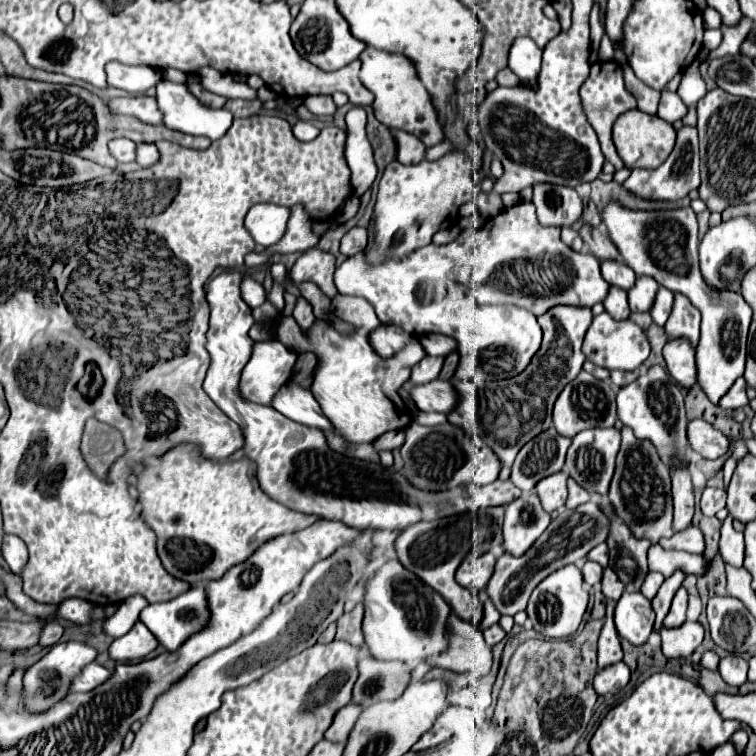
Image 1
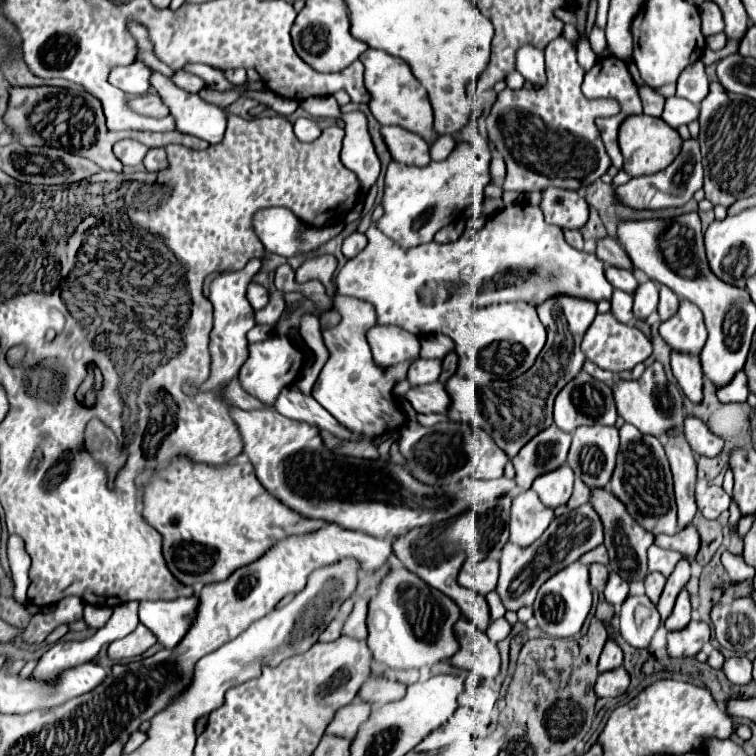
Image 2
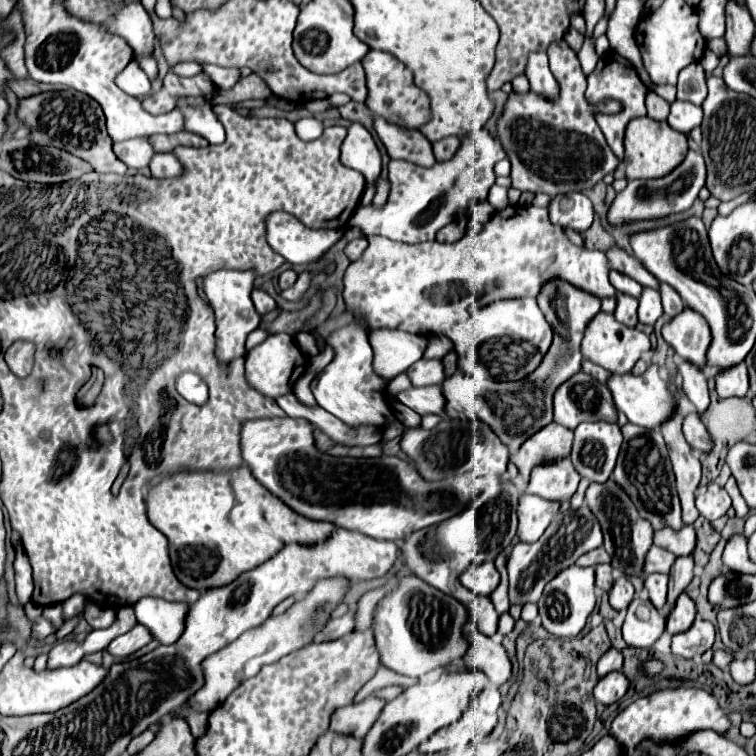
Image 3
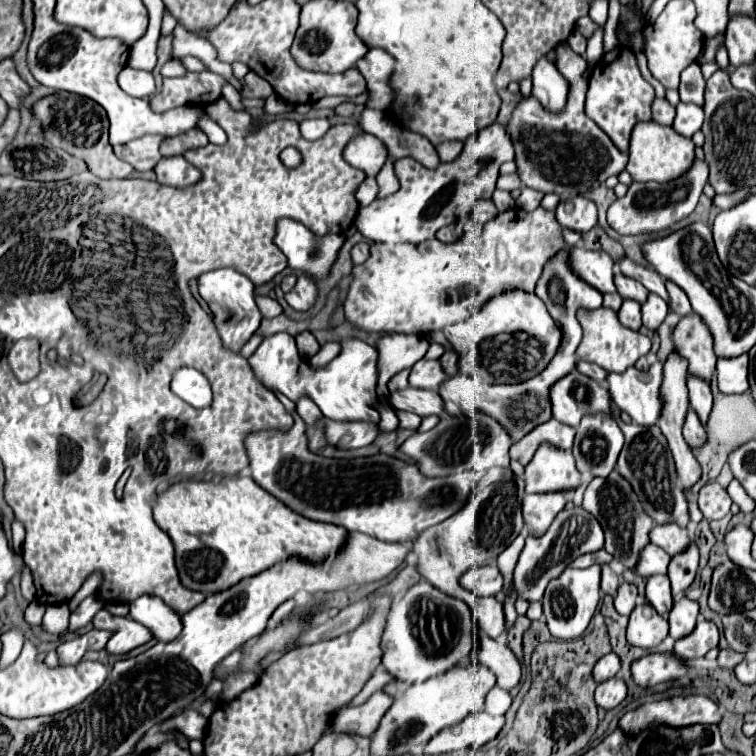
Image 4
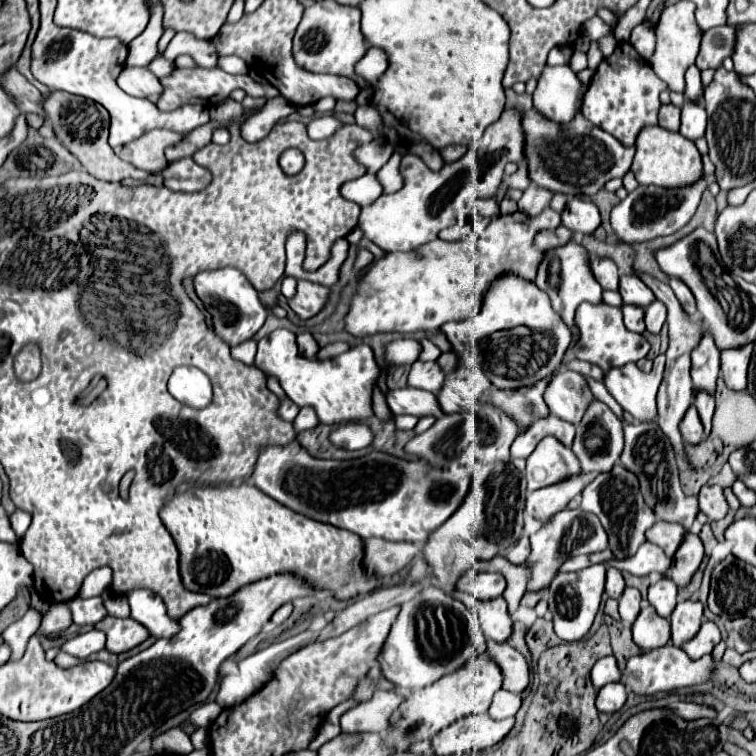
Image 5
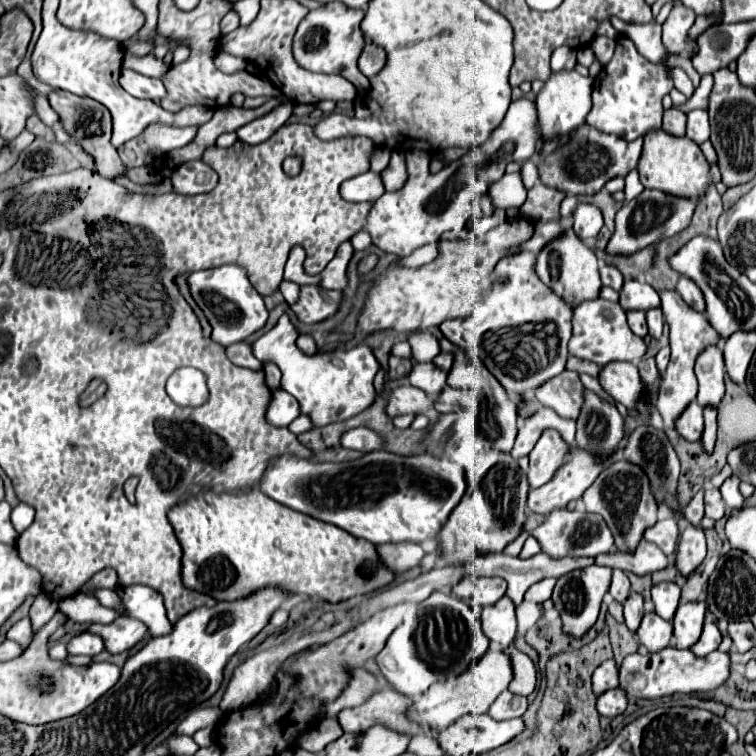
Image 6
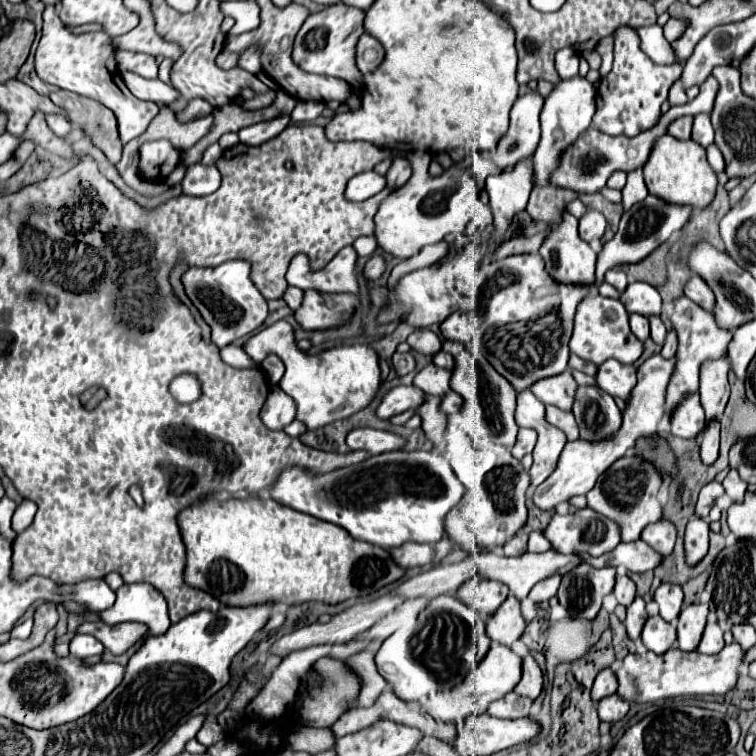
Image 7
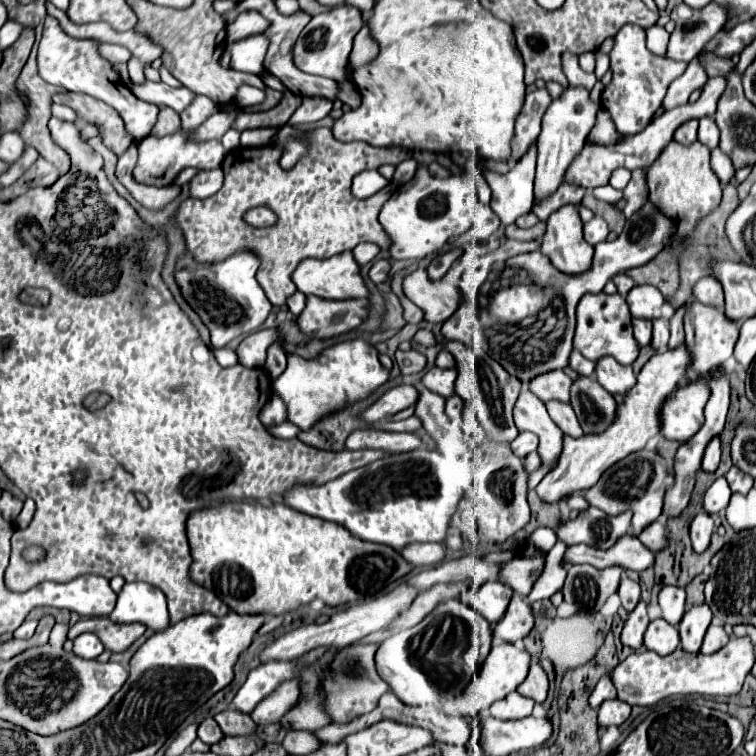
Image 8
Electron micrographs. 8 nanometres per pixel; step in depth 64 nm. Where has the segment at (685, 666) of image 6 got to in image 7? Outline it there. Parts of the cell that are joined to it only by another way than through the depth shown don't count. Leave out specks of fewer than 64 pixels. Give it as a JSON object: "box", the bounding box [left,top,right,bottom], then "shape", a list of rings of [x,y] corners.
{"box":[618,642,744,702],"shape":[[[734,642],[724,646],[718,654],[704,656],[698,652],[682,652],[670,648],[666,654],[628,654],[620,664],[620,688],[618,694],[628,702],[656,702],[674,696],[696,694],[726,694],[734,688],[738,678],[738,666],[742,664],[744,650]]]}

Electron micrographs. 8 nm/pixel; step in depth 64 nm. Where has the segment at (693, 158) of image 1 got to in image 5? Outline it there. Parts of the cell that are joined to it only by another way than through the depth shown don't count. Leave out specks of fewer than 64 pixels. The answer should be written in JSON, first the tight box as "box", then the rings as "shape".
{"box":[610,176,706,244],"shape":[[[704,176],[688,186],[680,188],[660,188],[660,186],[638,186],[624,200],[620,200],[610,212],[610,224],[618,240],[632,244],[652,240],[656,236],[668,236],[682,228],[696,212],[702,192],[706,190]]]}

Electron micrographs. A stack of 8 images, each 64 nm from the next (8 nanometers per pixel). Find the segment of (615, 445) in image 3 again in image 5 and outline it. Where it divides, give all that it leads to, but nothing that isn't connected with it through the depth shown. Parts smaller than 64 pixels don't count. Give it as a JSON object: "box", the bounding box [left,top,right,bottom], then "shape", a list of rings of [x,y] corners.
{"box":[574,402,624,472],"shape":[[[594,402],[586,410],[584,418],[576,426],[576,438],[574,438],[574,454],[580,460],[582,472],[610,472],[612,466],[618,462],[620,452],[624,446],[624,432],[622,432],[622,422],[614,416],[614,412],[604,404],[604,402]]]}

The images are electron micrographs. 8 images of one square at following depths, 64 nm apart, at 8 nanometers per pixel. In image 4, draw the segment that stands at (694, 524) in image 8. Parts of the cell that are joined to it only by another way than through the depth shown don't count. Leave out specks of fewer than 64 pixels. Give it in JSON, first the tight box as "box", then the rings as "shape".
{"box":[668,544,698,596],"shape":[[[692,544],[692,548],[688,548],[686,552],[678,554],[672,558],[670,568],[668,568],[668,576],[672,582],[672,596],[680,596],[684,594],[684,590],[692,584],[696,570],[698,570],[698,548],[696,544]]]}

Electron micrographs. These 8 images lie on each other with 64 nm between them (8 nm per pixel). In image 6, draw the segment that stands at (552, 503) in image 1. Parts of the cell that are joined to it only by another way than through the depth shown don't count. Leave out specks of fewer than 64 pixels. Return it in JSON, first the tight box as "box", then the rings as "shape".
{"box":[528,430,570,490],"shape":[[[544,430],[538,444],[534,446],[534,450],[528,456],[530,488],[534,490],[534,488],[540,488],[542,484],[550,482],[552,476],[556,474],[556,470],[566,464],[568,456],[570,456],[570,446],[564,444],[564,440],[560,440],[560,434],[552,432],[552,430]]]}

